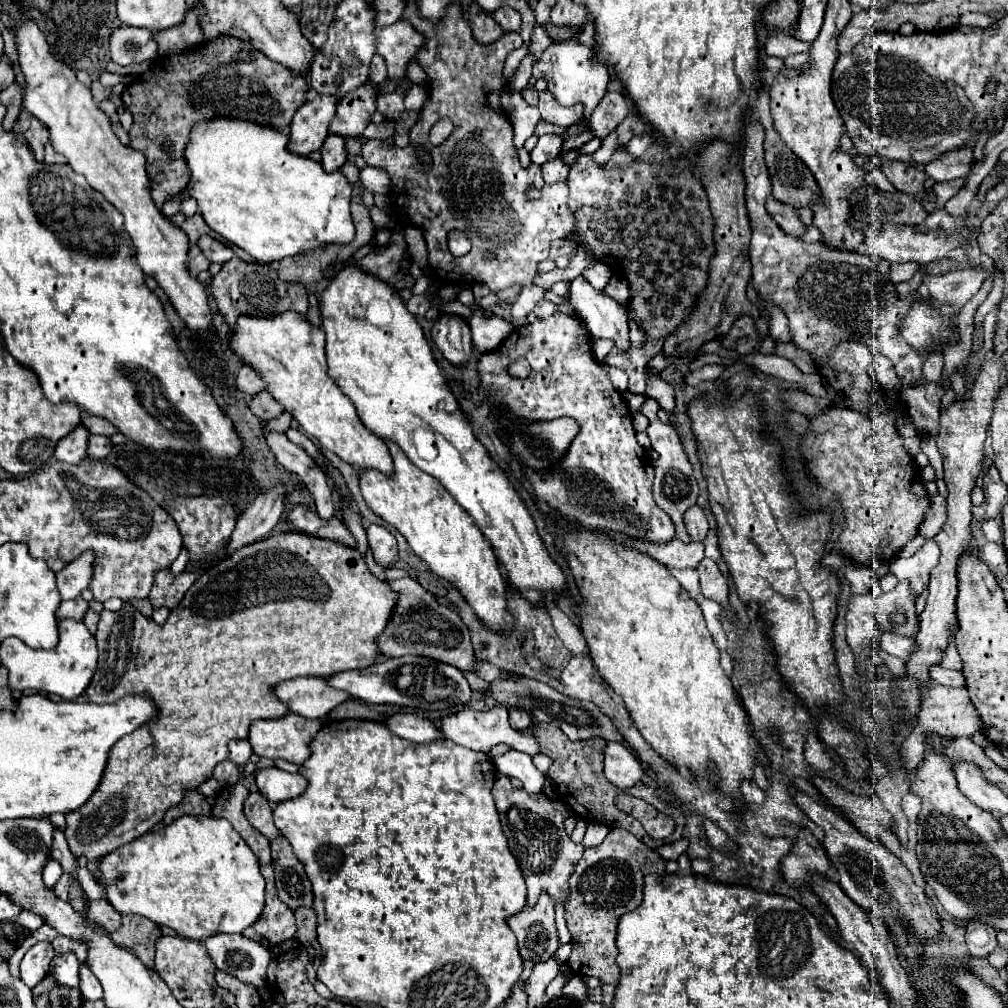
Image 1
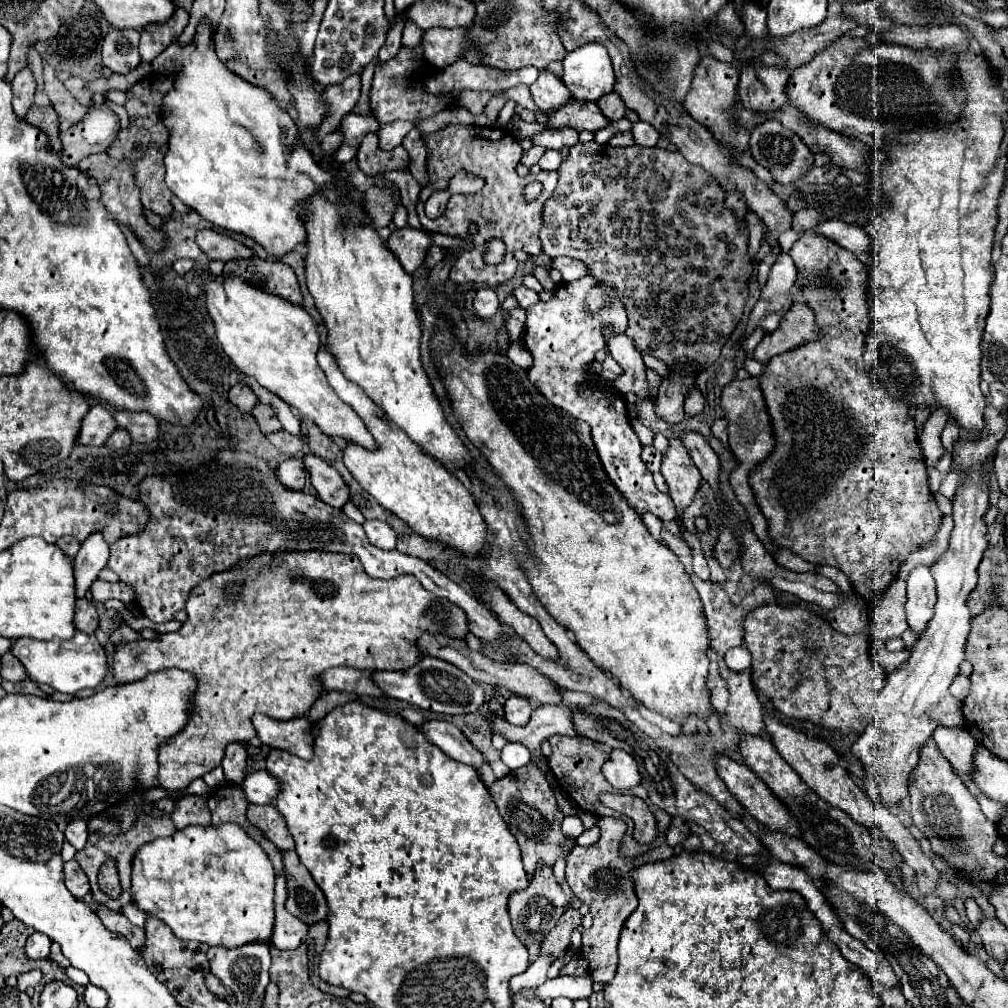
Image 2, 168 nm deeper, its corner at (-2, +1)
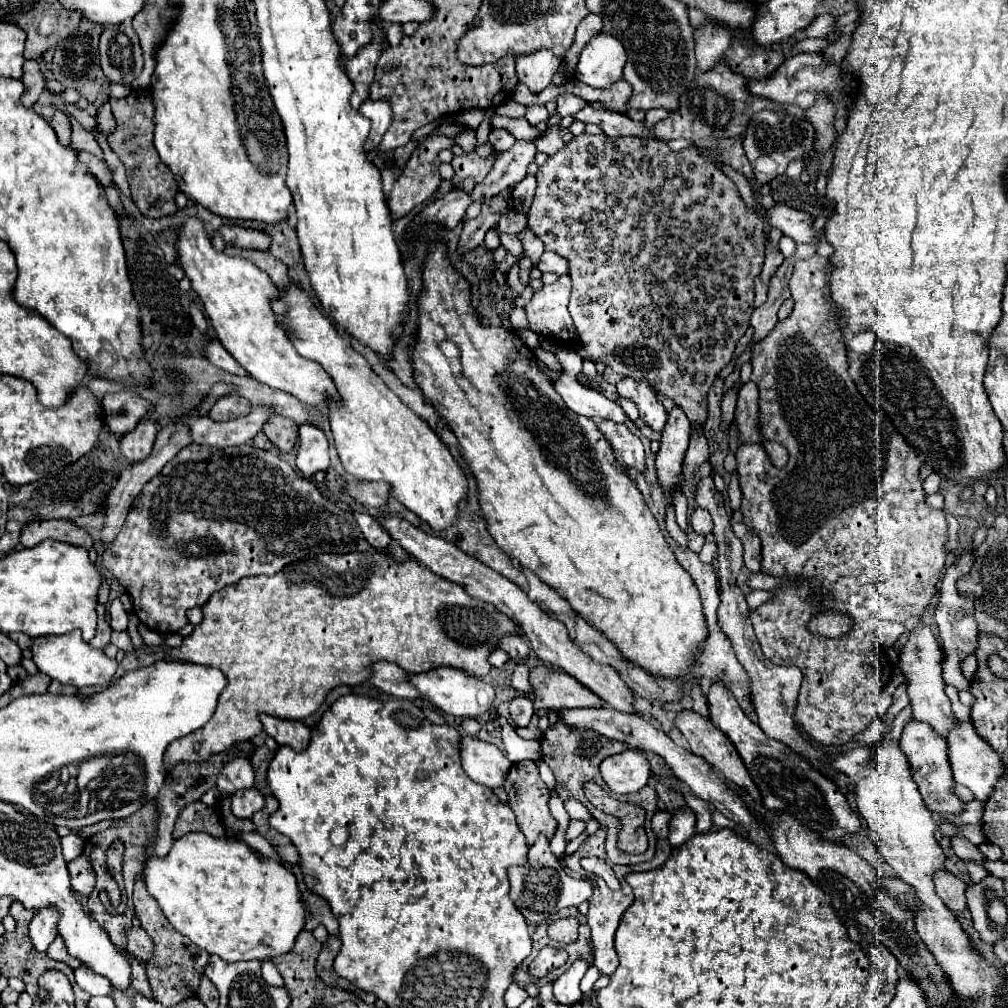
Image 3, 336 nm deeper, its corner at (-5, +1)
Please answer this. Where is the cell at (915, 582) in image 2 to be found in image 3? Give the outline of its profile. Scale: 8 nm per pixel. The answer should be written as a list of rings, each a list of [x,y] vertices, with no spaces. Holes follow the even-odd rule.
[[[921,623],[907,639],[907,643],[901,647],[897,667],[901,669],[905,681],[907,681],[907,695],[911,699],[913,717],[919,721],[929,723],[941,737],[947,737],[949,729],[953,727],[953,711],[949,697],[945,695],[945,681],[941,677],[941,649],[933,635],[933,631]]]

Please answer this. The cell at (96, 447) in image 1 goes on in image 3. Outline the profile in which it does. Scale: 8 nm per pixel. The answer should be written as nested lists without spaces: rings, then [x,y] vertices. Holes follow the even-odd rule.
[[[155,419],[141,421],[131,433],[121,437],[123,455],[131,463],[137,463],[137,461],[143,461],[145,457],[149,457],[157,431],[159,431],[159,421],[155,421]]]

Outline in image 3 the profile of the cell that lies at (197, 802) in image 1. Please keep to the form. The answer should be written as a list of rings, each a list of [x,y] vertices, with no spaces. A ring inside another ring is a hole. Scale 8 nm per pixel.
[[[195,801],[195,803],[187,805],[185,809],[181,809],[175,829],[173,829],[173,839],[179,839],[185,833],[193,833],[193,831],[203,831],[213,837],[225,837],[225,829],[223,829],[215,809],[203,805],[201,801]]]

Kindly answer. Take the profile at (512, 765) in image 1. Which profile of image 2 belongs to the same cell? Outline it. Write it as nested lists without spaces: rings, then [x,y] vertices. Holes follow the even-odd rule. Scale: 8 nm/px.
[[[506,743],[506,747],[502,749],[502,761],[510,769],[520,769],[520,767],[524,767],[524,765],[530,763],[530,753],[520,743]]]

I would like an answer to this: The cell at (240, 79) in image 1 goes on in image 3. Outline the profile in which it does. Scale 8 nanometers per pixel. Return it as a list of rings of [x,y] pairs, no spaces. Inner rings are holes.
[[[133,91],[125,99],[111,97],[109,99],[113,107],[113,115],[117,121],[117,127],[113,133],[107,135],[107,141],[111,149],[119,155],[127,169],[131,199],[139,207],[139,211],[147,217],[163,217],[177,211],[175,207],[175,193],[177,193],[177,181],[171,169],[159,159],[159,153],[153,145],[153,103],[149,91]]]

